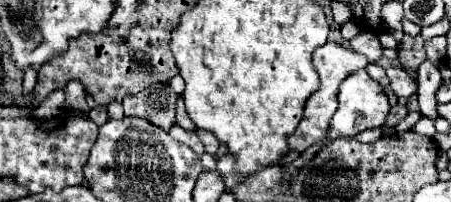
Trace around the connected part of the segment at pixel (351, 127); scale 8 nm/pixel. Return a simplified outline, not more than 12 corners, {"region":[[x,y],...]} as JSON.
{"region":[[365,70],[341,82],[327,138],[287,164],[293,174],[325,142],[379,128],[389,102]]}

